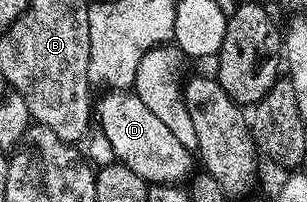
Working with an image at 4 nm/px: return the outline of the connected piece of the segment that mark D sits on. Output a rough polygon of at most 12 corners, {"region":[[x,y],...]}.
{"region":[[136,92],[96,99],[112,157],[147,184],[180,183],[194,155]]}

